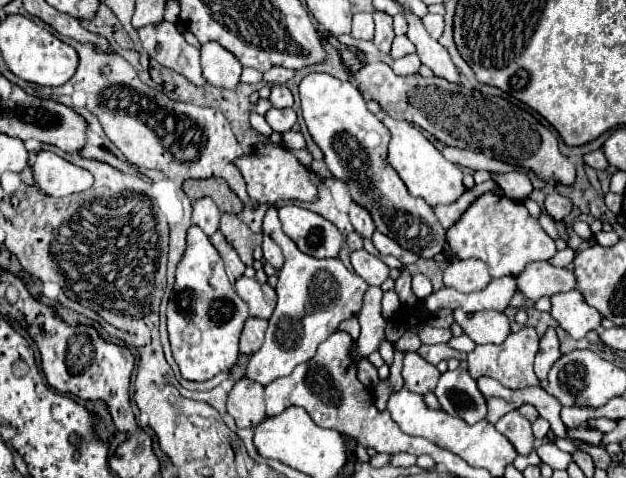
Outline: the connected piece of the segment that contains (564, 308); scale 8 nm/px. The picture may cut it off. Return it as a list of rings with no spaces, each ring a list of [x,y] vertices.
[[[579,290],[559,292],[551,298],[551,302],[551,316],[573,338],[583,338],[587,332],[597,330],[601,326],[601,314],[585,302]]]

